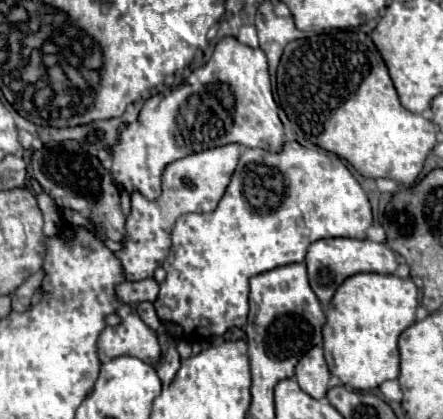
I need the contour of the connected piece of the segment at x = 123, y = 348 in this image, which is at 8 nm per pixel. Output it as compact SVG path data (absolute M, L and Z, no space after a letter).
M120 305L116 309L116 315L122 319L120 325L116 327L104 327L100 337L98 337L98 357L102 363L120 357L120 355L132 355L138 357L142 361L146 361L148 365L156 365L160 359L160 343L156 337L156 331L152 331L136 313L136 309L132 305Z

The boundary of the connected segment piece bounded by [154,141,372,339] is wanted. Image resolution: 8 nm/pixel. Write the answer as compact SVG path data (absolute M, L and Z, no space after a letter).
M296 141L284 143L280 153L246 149L238 159L238 167L218 207L210 213L186 213L174 223L172 249L162 265L166 279L154 303L156 313L164 323L174 321L182 325L186 339L220 337L230 327L246 325L248 279L252 275L288 263L302 263L308 245L324 237L366 239L366 229L370 225L370 201L338 155L324 149L308 149Z

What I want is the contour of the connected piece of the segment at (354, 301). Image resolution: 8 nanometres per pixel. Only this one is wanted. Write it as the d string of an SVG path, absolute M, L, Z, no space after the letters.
M356 273L348 277L332 297L326 323L322 327L324 335L324 357L332 375L336 375L344 385L350 385L358 391L376 389L386 379L398 377L398 337L402 329L410 327L416 321L416 305L418 305L418 289L410 277L400 279L396 275L380 275L380 273Z

